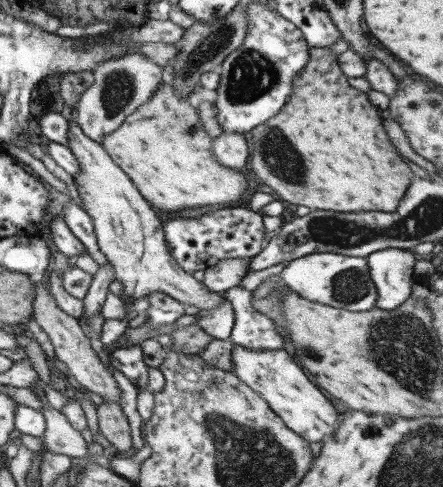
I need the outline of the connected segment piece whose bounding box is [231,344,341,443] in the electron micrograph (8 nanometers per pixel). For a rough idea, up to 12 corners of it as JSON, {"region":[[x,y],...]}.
{"region":[[234,344],[233,373],[298,436],[331,437],[340,410],[284,348]]}

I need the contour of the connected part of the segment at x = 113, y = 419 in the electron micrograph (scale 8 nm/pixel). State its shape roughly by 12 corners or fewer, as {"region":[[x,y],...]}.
{"region":[[120,403],[96,407],[99,430],[112,450],[132,453],[130,425]]}

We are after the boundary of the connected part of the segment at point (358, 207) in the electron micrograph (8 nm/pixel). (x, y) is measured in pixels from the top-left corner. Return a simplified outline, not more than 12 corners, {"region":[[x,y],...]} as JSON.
{"region":[[312,48],[252,132],[280,200],[394,212],[415,174]]}

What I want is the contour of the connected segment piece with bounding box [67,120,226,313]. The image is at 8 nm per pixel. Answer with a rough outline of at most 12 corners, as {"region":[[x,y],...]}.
{"region":[[69,120],[73,176],[131,304],[225,297],[184,272],[162,221],[103,146]]}

